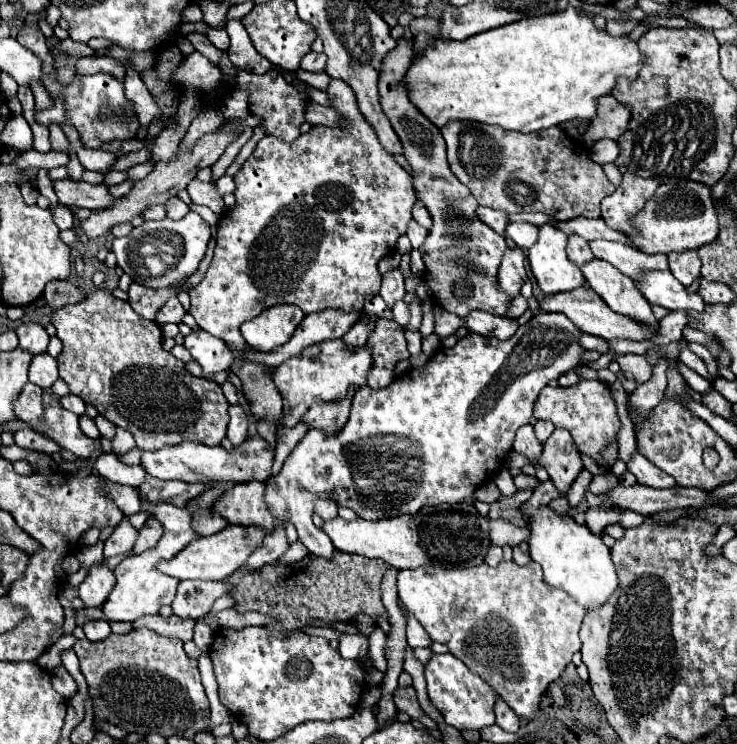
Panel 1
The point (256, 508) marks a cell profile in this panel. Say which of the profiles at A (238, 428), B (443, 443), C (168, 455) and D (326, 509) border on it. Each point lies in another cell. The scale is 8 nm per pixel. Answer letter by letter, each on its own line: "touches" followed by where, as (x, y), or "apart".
A: apart
B: touches (268, 508)
C: touches (250, 480)
D: apart

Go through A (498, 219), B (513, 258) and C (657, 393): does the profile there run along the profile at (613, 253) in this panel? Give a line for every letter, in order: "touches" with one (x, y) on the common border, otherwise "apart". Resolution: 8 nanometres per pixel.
A: apart
B: apart
C: apart

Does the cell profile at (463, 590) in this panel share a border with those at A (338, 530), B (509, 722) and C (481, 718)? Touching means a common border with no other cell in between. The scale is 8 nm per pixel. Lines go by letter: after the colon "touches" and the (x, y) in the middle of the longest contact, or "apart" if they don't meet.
A: touches (441, 567)
B: touches (509, 705)
C: touches (474, 673)

